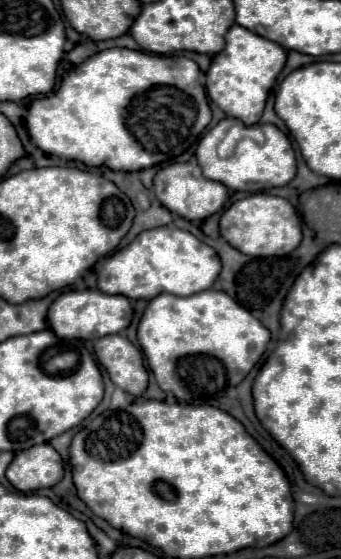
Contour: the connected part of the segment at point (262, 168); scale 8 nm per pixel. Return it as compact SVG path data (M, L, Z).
M234 117L222 119L198 143L196 161L202 167L202 173L206 175L206 179L214 179L218 183L224 183L232 191L246 191L246 193L258 193L258 191L266 191L266 189L272 189L272 187L282 187L288 181L292 181L292 177L296 175L294 149L290 145L288 137L276 125L260 125L262 133L266 135L262 145L252 141L252 139L242 139L242 141L238 141L238 145L236 145L236 149L230 157L220 159L218 153L216 153L216 147L224 139L226 131L232 125L234 125Z

